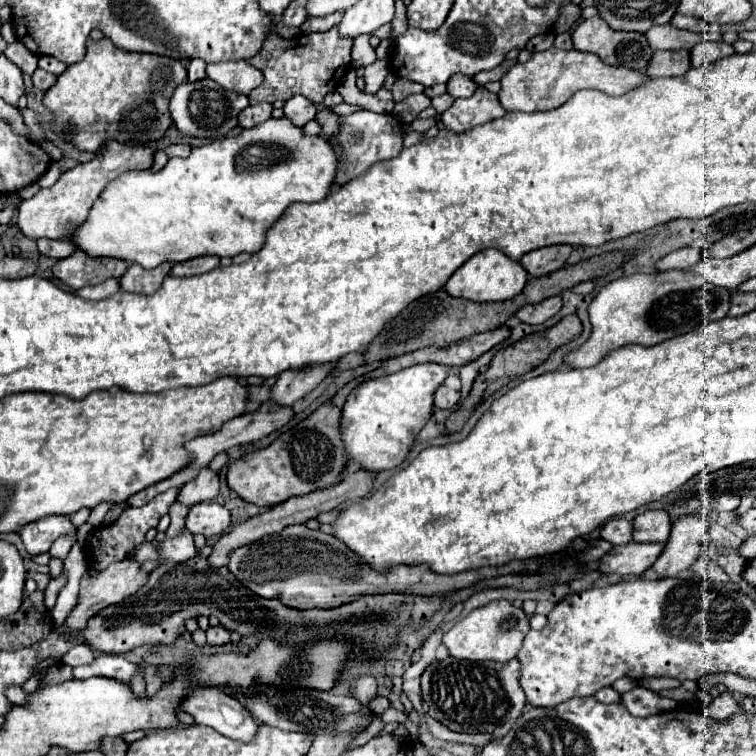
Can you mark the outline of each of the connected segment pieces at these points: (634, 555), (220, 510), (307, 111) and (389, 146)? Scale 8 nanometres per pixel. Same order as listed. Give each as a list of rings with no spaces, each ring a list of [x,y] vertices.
[[[627,543],[621,547],[613,547],[599,561],[599,571],[603,575],[635,575],[639,577],[645,569],[649,569],[655,559],[661,555],[663,543]]]
[[[203,501],[189,509],[187,529],[195,535],[201,533],[205,537],[219,537],[231,525],[231,513],[219,503]]]
[[[293,95],[291,99],[285,101],[283,111],[285,111],[285,117],[287,117],[293,125],[303,127],[305,123],[309,123],[309,121],[315,117],[317,107],[315,107],[313,103],[309,103],[305,97],[301,97],[301,95]]]
[[[355,111],[347,117],[339,117],[339,131],[331,137],[331,147],[337,151],[337,147],[343,149],[343,157],[337,159],[337,175],[335,185],[345,185],[353,177],[359,177],[365,173],[373,163],[383,159],[393,159],[403,149],[403,137],[401,137],[401,121],[395,115],[389,113],[373,113],[373,111]]]

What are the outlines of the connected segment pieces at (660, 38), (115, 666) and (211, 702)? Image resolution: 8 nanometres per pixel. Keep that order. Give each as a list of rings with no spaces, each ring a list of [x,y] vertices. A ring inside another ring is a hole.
[[[657,25],[647,31],[649,45],[657,49],[693,49],[697,43],[703,41],[701,33],[695,31],[681,31],[671,25]]]
[[[101,655],[101,659],[95,659],[91,665],[75,667],[73,677],[87,679],[91,675],[97,675],[97,677],[109,677],[109,679],[117,679],[121,683],[131,685],[131,677],[135,671],[137,671],[137,665],[125,661],[119,655]]]
[[[197,687],[181,703],[181,709],[195,717],[195,723],[213,727],[221,735],[249,743],[259,729],[257,719],[231,695],[215,687]]]

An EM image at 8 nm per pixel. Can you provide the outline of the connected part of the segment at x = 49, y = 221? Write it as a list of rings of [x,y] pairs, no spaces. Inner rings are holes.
[[[105,141],[99,155],[87,163],[79,163],[73,169],[67,169],[53,187],[39,189],[35,197],[21,201],[17,225],[29,239],[67,239],[71,233],[81,225],[89,209],[93,207],[95,199],[101,195],[105,185],[113,179],[117,179],[125,171],[133,169],[151,169],[153,165],[153,149],[149,145],[135,145],[135,143],[117,143],[117,141]]]

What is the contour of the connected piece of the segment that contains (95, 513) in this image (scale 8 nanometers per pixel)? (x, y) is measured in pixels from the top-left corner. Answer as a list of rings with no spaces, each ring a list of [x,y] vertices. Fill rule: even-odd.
[[[101,503],[101,505],[97,505],[95,509],[91,509],[91,515],[89,515],[87,523],[89,523],[91,527],[99,527],[99,525],[103,523],[103,517],[105,517],[105,513],[107,513],[111,507],[113,507],[111,503]]]

